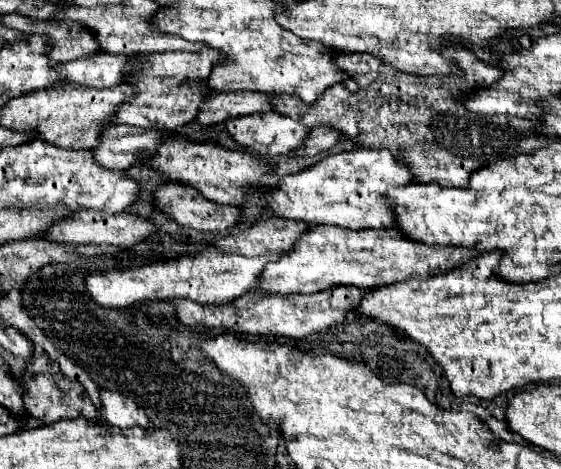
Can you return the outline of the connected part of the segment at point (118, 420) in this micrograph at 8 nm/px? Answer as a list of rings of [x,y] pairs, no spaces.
[[[101,390],[101,408],[99,408],[99,418],[107,422],[109,426],[117,428],[129,428],[129,426],[149,426],[149,420],[145,412],[127,396]]]

